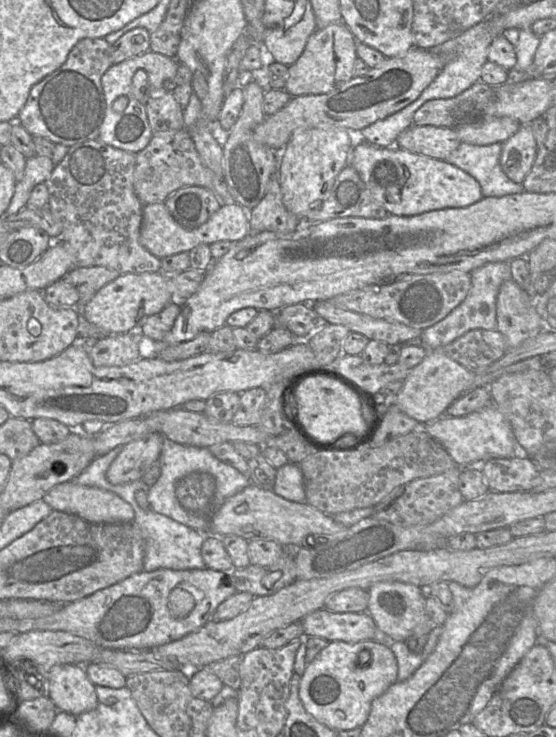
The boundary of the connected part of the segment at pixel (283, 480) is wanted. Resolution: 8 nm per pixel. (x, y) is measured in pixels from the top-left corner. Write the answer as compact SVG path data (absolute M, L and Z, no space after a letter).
M289 463L276 470L275 494L296 503L307 503L304 478L298 464Z

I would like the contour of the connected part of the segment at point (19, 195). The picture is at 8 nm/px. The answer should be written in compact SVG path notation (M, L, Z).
M34 155L28 158L24 177L17 182L14 195L5 215L16 214L25 208L34 187L40 183L45 183L50 178L54 168L55 165L50 157Z

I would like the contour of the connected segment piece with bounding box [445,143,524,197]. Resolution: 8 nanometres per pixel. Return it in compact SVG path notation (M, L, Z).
M461 143L445 161L460 168L476 179L481 186L482 195L484 197L502 197L524 192L523 185L510 180L502 170L500 165L501 153L502 143L493 143L486 146Z

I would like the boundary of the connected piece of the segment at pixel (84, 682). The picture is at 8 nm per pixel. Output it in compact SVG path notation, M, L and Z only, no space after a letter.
M55 665L43 677L47 681L47 696L58 711L80 714L96 708L95 685L88 678L84 666Z

